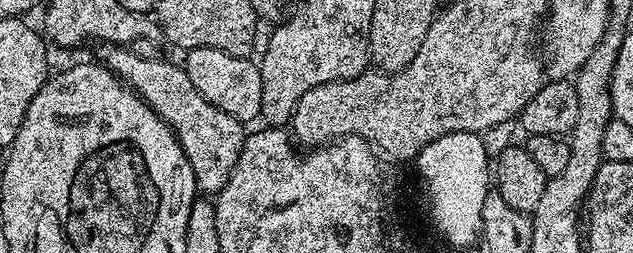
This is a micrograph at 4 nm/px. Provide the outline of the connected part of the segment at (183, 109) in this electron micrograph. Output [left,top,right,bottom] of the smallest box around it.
[100,45,246,197]

